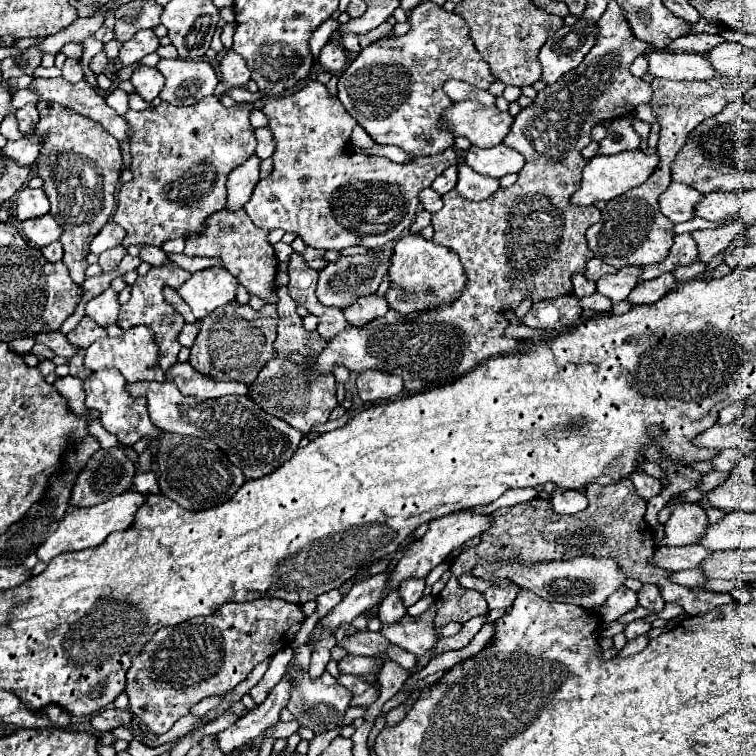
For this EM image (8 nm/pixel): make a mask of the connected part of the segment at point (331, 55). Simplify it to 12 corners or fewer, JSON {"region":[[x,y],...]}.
{"region":[[333,43],[321,51],[319,63],[329,73],[345,69],[345,51]]}

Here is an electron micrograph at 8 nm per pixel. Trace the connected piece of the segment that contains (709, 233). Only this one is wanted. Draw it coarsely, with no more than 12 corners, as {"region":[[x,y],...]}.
{"region":[[739,221],[693,231],[697,261],[709,263],[743,233]]}

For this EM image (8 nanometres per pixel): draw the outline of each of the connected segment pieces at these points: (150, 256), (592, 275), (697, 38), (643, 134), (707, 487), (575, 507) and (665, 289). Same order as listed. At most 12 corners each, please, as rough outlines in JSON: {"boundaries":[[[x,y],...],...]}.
{"boundaries":[[[143,247],[139,259],[153,265],[169,263],[161,247]],[[597,257],[585,265],[585,277],[597,281],[601,275],[617,273],[617,269]],[[689,33],[675,39],[669,51],[707,53],[723,43],[721,35]],[[631,119],[635,133],[641,137],[641,149],[647,147],[651,125]],[[711,471],[703,475],[699,489],[713,491],[731,473]],[[555,489],[553,509],[575,515],[587,507],[585,491]],[[663,273],[639,283],[627,297],[631,305],[651,305],[675,289]]]}

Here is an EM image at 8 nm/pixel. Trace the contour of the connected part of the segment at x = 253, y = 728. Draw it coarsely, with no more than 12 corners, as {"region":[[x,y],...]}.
{"region":[[289,677],[235,725],[217,735],[223,753],[255,741],[279,721]]}

